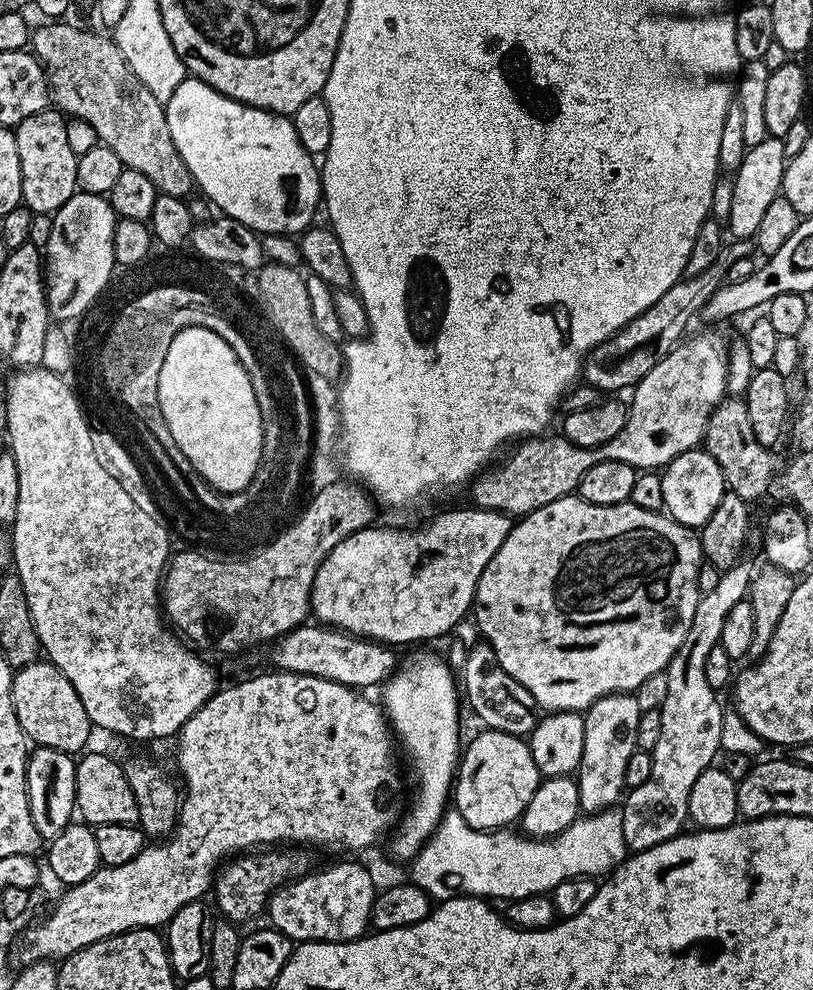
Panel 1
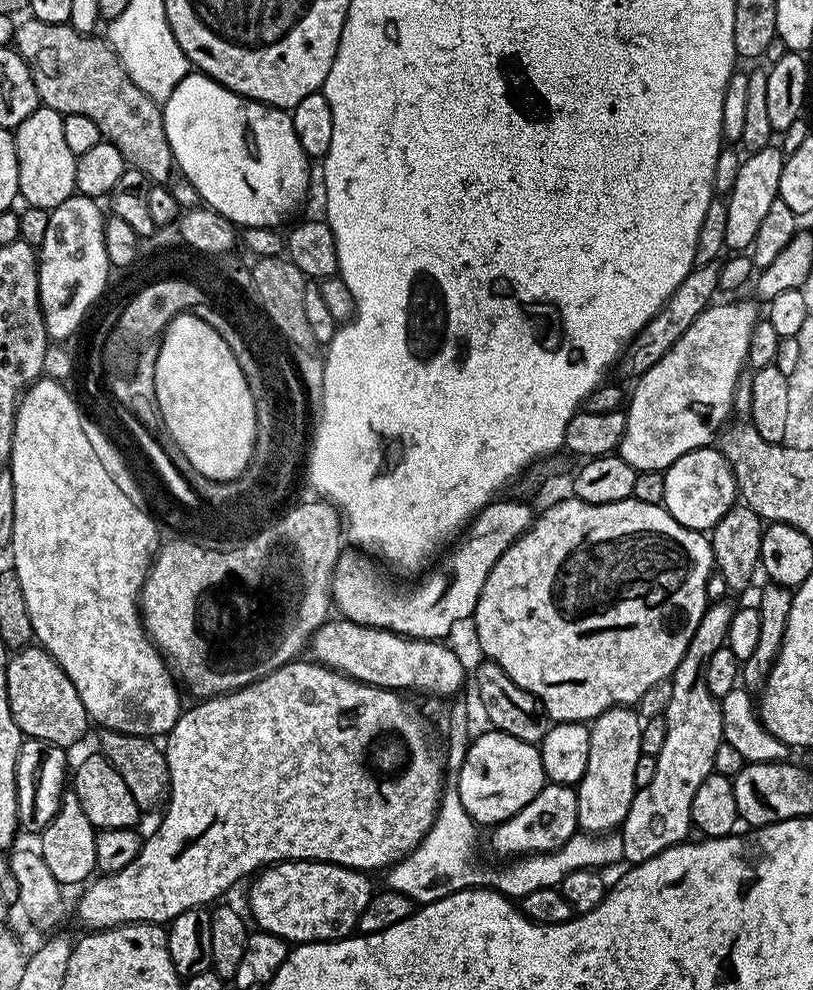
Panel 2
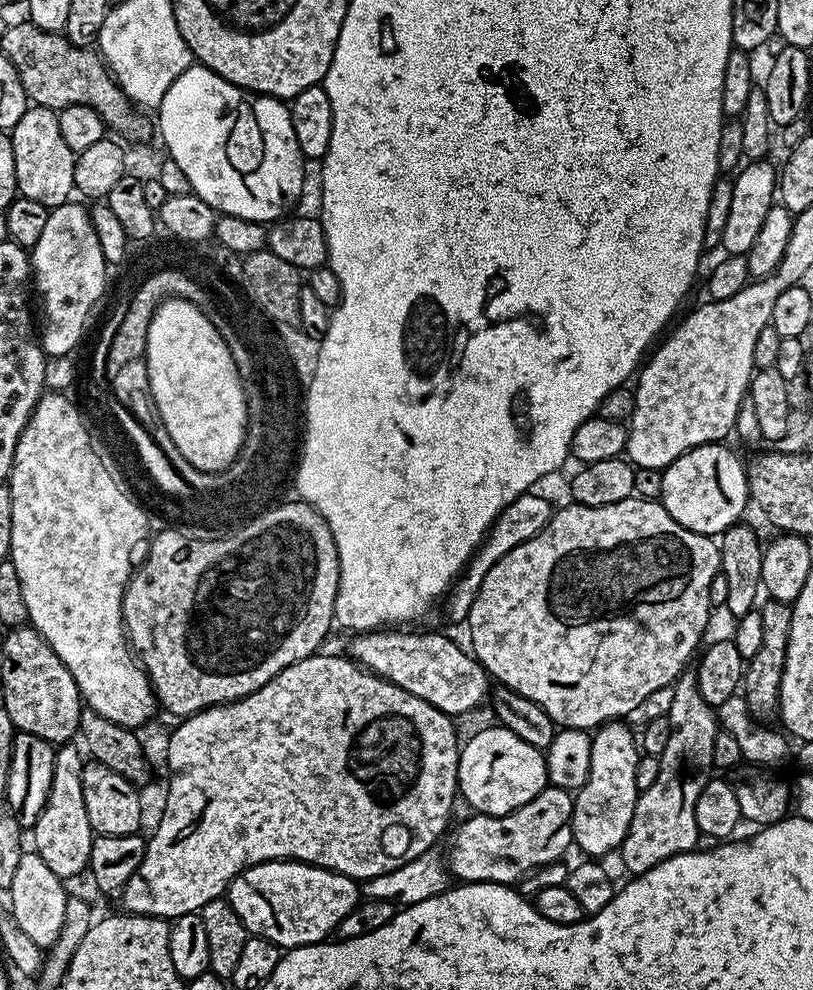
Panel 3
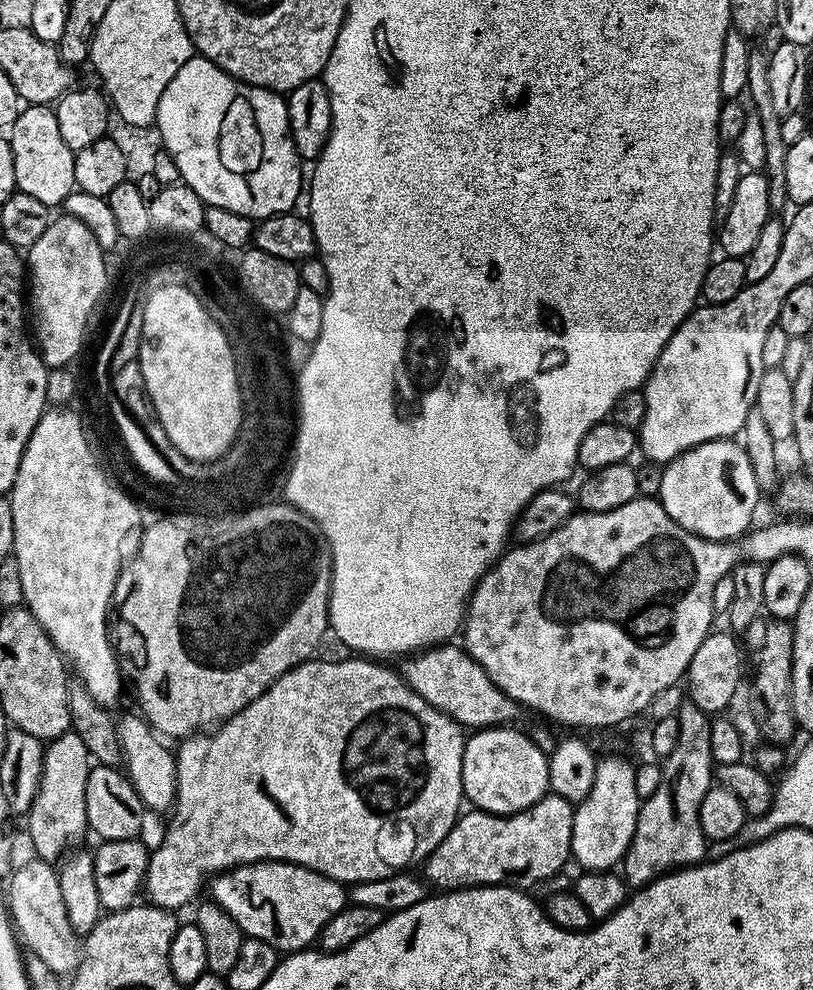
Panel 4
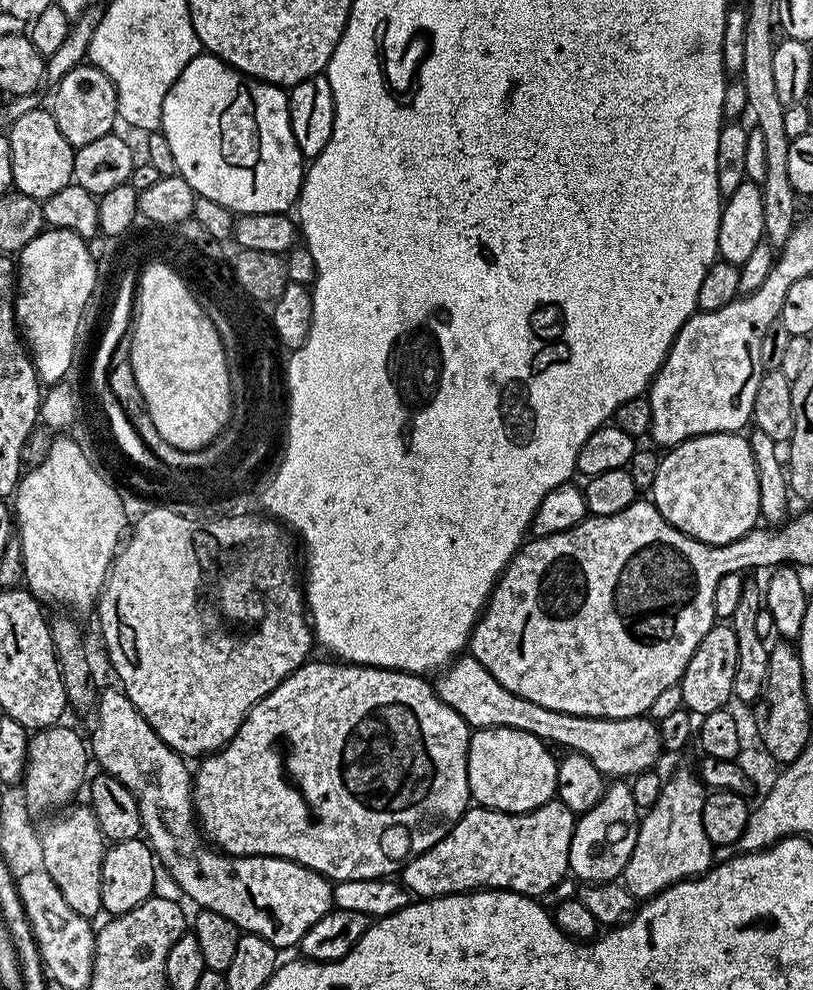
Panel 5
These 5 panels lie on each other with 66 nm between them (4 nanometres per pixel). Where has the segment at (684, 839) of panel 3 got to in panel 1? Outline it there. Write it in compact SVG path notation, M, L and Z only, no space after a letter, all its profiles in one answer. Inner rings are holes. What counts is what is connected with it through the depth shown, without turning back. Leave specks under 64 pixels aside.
M746 562L721 571L718 587L700 597L694 610L694 622L690 622L682 646L678 646L674 658L670 658L666 669L666 702L662 702L660 707L662 734L658 737L658 746L654 746L651 752L654 766L650 778L646 778L642 786L631 789L622 800L622 834L629 853L650 850L650 846L658 846L681 835L689 823L690 790L698 774L713 767L715 760L712 759L716 752L718 756L721 751L720 739L724 737L726 708L720 705L717 689L712 688L706 678L706 657L710 650L719 648L722 625L726 623L730 610L746 599L753 575L754 568Z

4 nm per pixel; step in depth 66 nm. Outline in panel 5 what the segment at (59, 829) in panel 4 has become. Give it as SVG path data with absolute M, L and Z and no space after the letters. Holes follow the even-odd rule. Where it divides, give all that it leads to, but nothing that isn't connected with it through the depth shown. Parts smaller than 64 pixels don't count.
M61 722L51 724L49 728L42 728L31 733L28 742L28 765L24 771L22 789L25 794L26 806L29 808L33 817L39 818L43 812L48 812L51 808L63 809L71 805L76 795L81 795L86 781L89 779L88 760L90 764L90 748L84 740L72 728L67 728L67 723Z

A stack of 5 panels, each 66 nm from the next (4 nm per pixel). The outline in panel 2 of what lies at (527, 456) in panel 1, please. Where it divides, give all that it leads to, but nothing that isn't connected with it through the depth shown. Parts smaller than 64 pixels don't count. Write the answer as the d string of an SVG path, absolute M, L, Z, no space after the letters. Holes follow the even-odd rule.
M736 300L733 304L713 303L705 308L702 314L698 314L698 318L694 318L693 324L690 325L690 330L686 330L686 334L682 334L682 338L678 338L678 342L674 342L674 346L670 346L668 353L658 362L654 362L654 366L650 366L650 370L646 370L644 375L635 381L636 389L630 392L630 399L626 404L628 421L626 422L626 430L622 434L622 442L618 449L619 456L631 468L635 468L637 472L645 472L646 470L664 472L675 460L682 458L682 454L692 452L695 448L709 447L717 439L718 433L725 427L729 417L733 415L732 399L734 398L734 386L738 382L741 372L745 371L748 351L750 350L750 334L754 330L757 319L758 313L756 313L756 308L748 300Z

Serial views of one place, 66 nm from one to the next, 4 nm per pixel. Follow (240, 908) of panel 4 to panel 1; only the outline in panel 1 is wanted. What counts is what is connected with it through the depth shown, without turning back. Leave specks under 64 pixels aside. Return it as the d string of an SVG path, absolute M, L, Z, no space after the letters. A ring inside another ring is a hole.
M332 864L321 872L309 871L308 875L300 876L276 889L268 898L266 916L269 916L271 927L286 934L293 942L311 942L325 940L341 944L347 940L358 940L369 931L372 923L372 907L376 901L378 885L372 876L360 864Z

